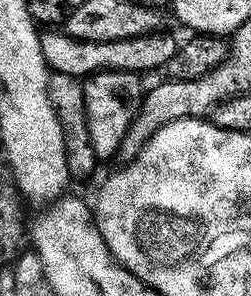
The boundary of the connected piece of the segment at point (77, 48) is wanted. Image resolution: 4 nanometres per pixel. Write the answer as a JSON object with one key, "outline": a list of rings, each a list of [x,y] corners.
{"outline":[[[44,31],[40,34],[40,42],[42,55],[53,73],[65,73],[81,79],[101,73],[104,69],[145,75],[144,73],[150,72],[151,69],[163,70],[178,47],[178,41],[164,32],[157,31],[117,41],[76,41],[63,31]]]}

